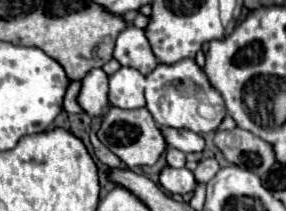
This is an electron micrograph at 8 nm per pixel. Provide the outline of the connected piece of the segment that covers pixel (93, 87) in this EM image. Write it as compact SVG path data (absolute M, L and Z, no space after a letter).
M94 68L82 78L82 88L76 100L84 114L92 118L104 114L108 108L108 76L102 68Z

